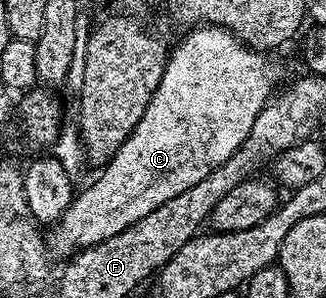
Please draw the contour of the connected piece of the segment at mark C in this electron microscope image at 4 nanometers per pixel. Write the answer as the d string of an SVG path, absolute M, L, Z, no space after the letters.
M218 25L195 27L188 33L191 34L180 43L179 50L168 56L161 83L129 139L125 139L123 146L102 166L100 173L103 174L92 185L80 188L61 219L46 230L45 244L52 254L70 259L83 249L113 239L113 235L125 231L137 223L137 219L145 219L145 215L161 207L161 203L169 203L169 199L181 195L181 191L189 191L193 183L201 183L201 179L221 167L221 163L245 143L253 119L257 119L272 100L276 92L275 65L266 52L251 49Z

